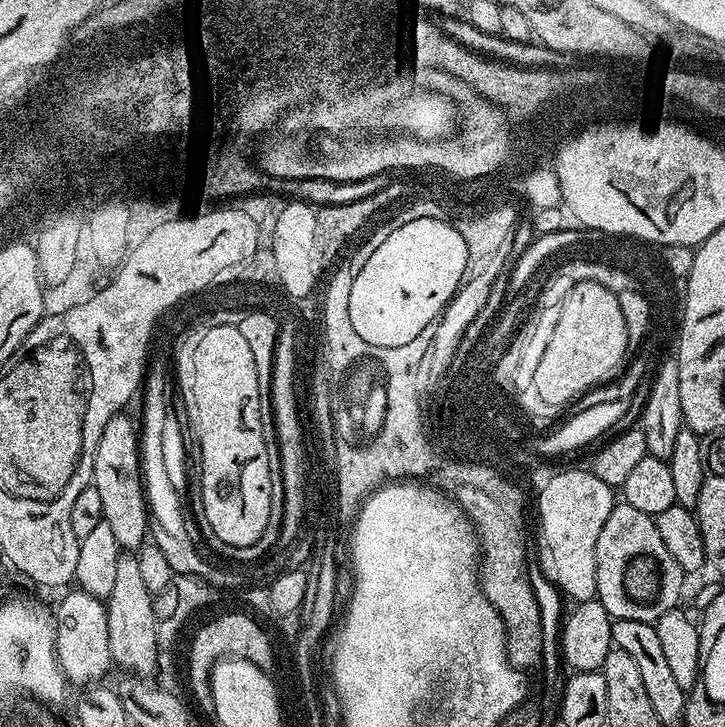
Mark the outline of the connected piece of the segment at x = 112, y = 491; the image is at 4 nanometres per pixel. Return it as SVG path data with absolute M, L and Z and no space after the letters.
M128 414L115 416L110 418L110 422L106 422L106 430L102 430L102 438L94 454L91 484L96 487L98 495L102 497L104 523L110 526L120 549L139 549L150 532L150 513L144 495L138 428L137 425L132 425Z

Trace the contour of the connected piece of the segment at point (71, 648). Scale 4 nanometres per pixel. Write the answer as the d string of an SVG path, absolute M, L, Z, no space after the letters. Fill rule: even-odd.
M81 590L65 591L60 605L55 605L56 657L64 671L69 685L91 686L105 679L108 671L113 671L110 654L110 630L108 629L108 609L105 601L94 598Z

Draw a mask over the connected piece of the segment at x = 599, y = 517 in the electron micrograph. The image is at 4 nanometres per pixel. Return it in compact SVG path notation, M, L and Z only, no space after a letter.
M565 467L560 480L552 480L548 484L548 492L544 492L544 552L540 563L543 579L553 584L564 596L574 598L579 602L596 599L596 547L598 534L602 534L602 526L606 526L606 518L610 518L610 510L614 507L614 489L602 478L598 478L591 470L584 472L580 468Z

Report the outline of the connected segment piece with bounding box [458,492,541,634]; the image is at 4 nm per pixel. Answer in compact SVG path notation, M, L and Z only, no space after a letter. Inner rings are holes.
M461 492L458 501L476 529L481 548L481 588L487 600L498 610L510 632L536 632L541 626L540 610L532 589L522 578L520 532L524 529L524 512L516 501L516 492Z

